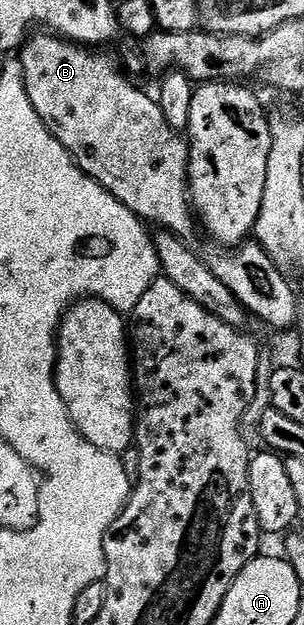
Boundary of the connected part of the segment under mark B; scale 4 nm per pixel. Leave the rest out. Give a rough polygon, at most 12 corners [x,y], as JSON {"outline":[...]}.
{"outline":[[37,31],[31,107],[78,167],[192,242],[189,143],[109,51]]}

